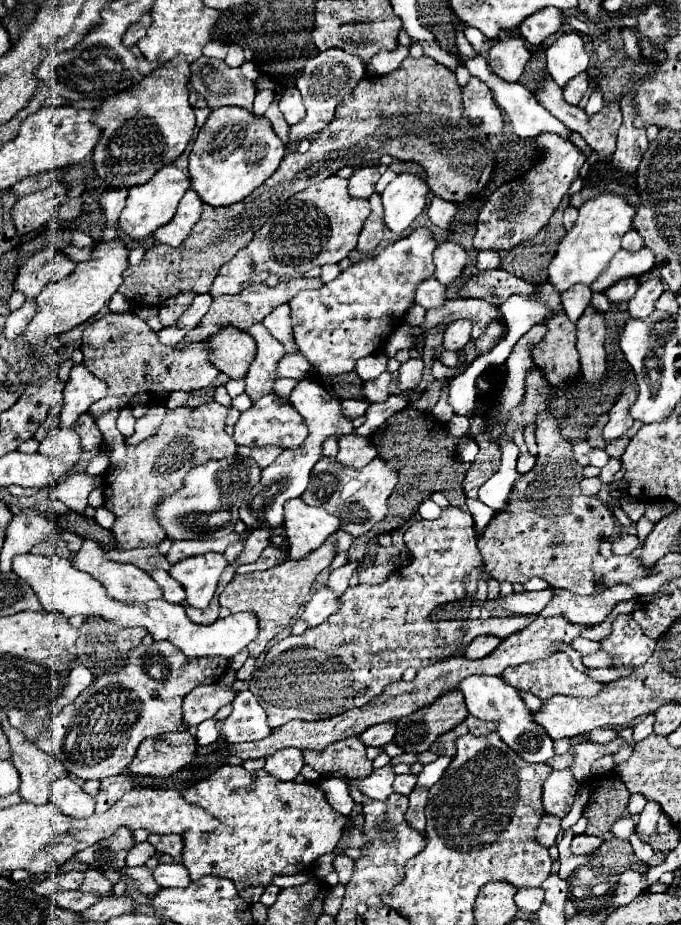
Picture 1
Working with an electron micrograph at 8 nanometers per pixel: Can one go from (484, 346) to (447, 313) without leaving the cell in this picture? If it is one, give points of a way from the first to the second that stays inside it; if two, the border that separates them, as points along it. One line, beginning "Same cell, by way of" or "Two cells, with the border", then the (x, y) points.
Two cells, with the border (472, 339), (481, 338), (489, 324), (492, 324), (492, 321), (499, 322), (504, 331)

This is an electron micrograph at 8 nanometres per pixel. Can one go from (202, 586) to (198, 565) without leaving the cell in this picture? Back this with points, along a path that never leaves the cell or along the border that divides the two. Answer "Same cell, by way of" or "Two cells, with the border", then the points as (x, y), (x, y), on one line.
Same cell, by way of (199, 576)

